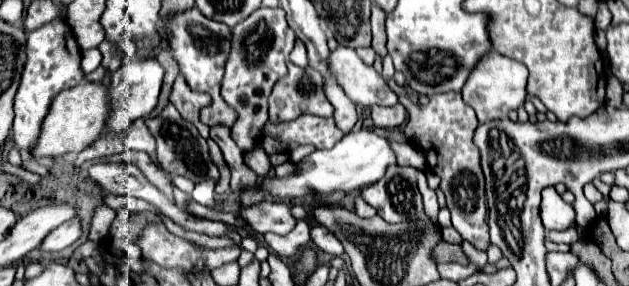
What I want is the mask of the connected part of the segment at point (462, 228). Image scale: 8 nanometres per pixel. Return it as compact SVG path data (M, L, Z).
M444 92L430 96L426 106L418 106L407 96L399 96L399 102L408 112L408 122L404 126L404 136L414 144L426 158L428 168L440 176L440 190L446 196L446 206L452 214L452 226L460 236L472 242L476 248L488 248L488 222L486 222L486 192L484 174L480 166L480 150L474 144L474 130L478 128L478 118L468 104L464 104L460 92Z

